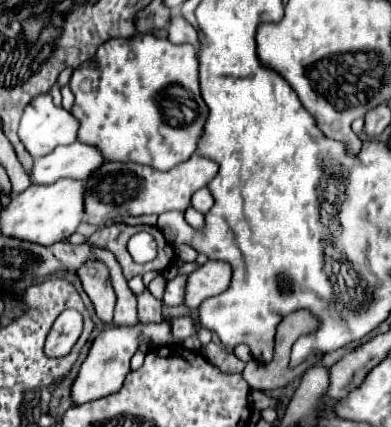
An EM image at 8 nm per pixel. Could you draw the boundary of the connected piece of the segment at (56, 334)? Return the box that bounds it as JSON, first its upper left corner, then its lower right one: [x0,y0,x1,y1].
[44,310,82,358]

